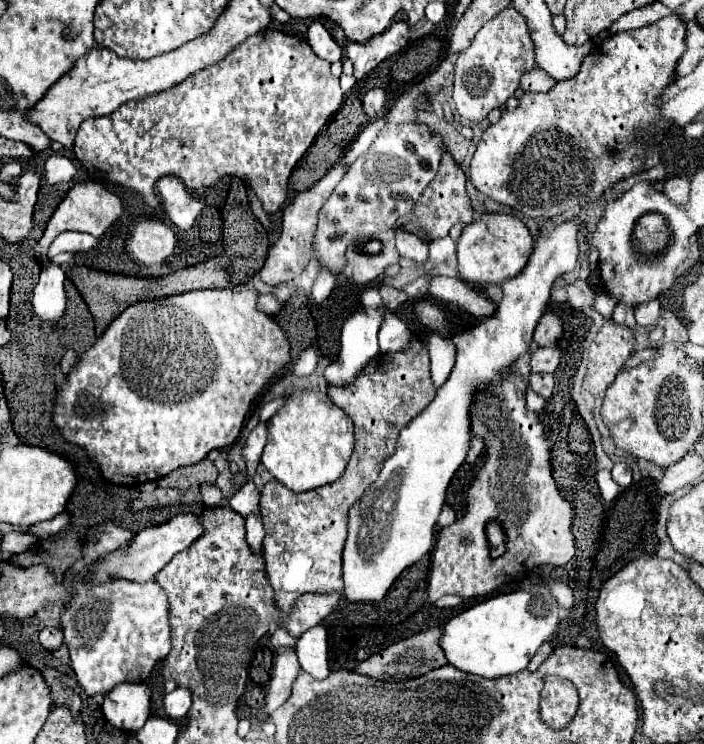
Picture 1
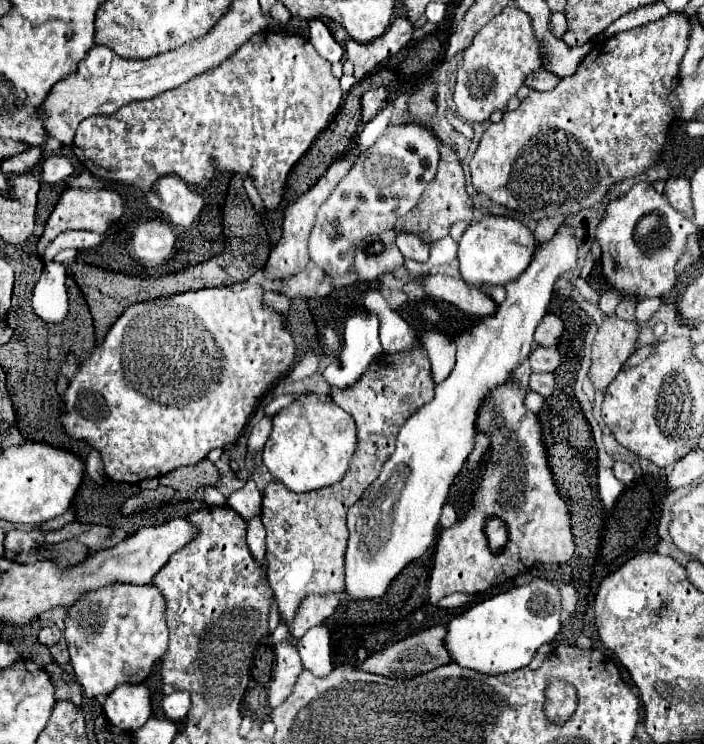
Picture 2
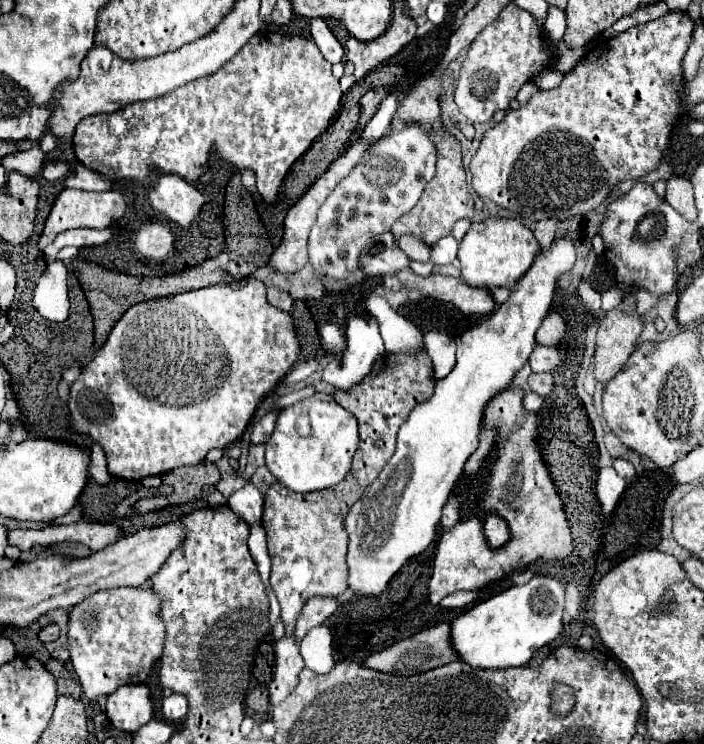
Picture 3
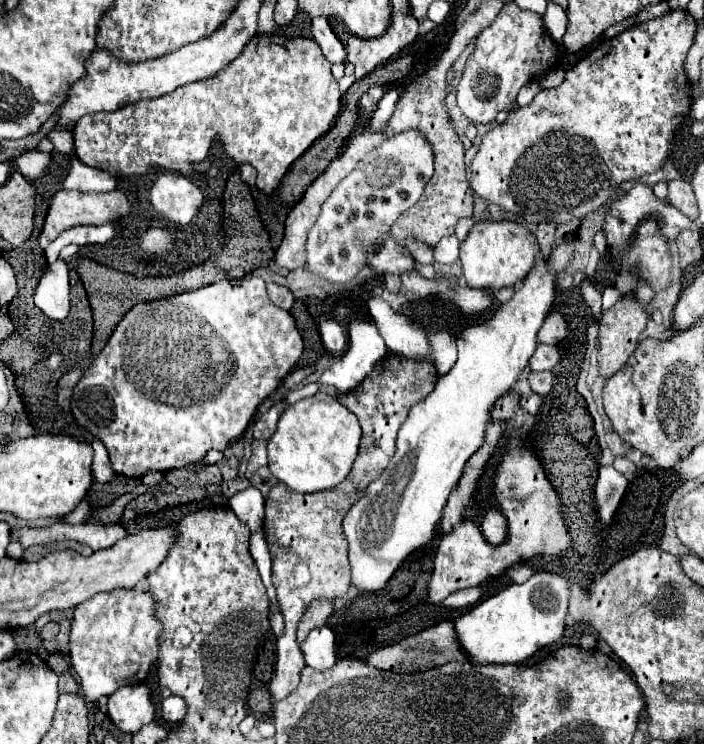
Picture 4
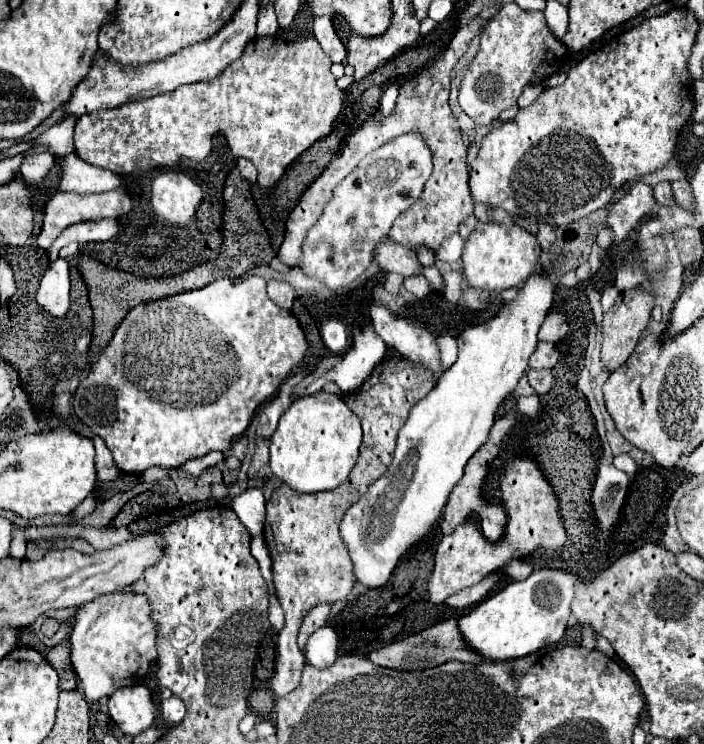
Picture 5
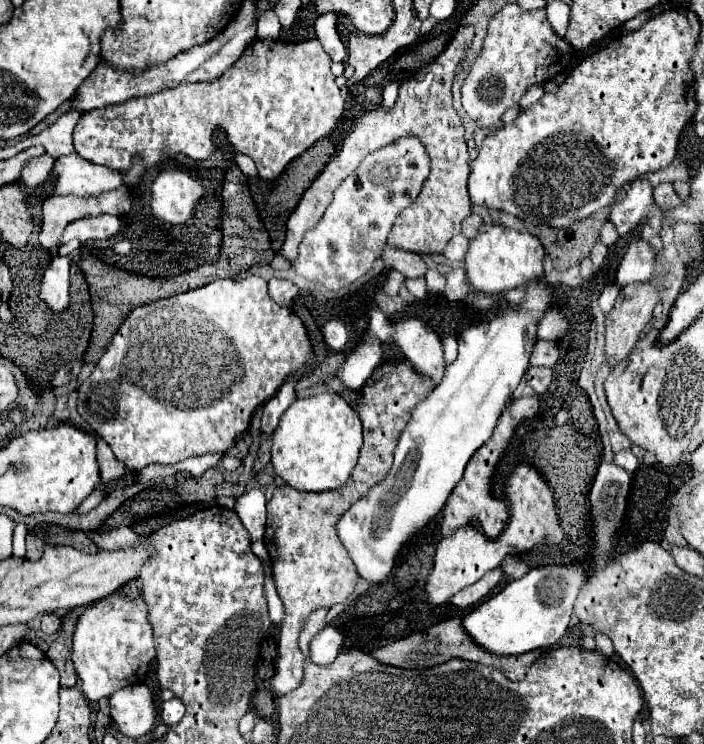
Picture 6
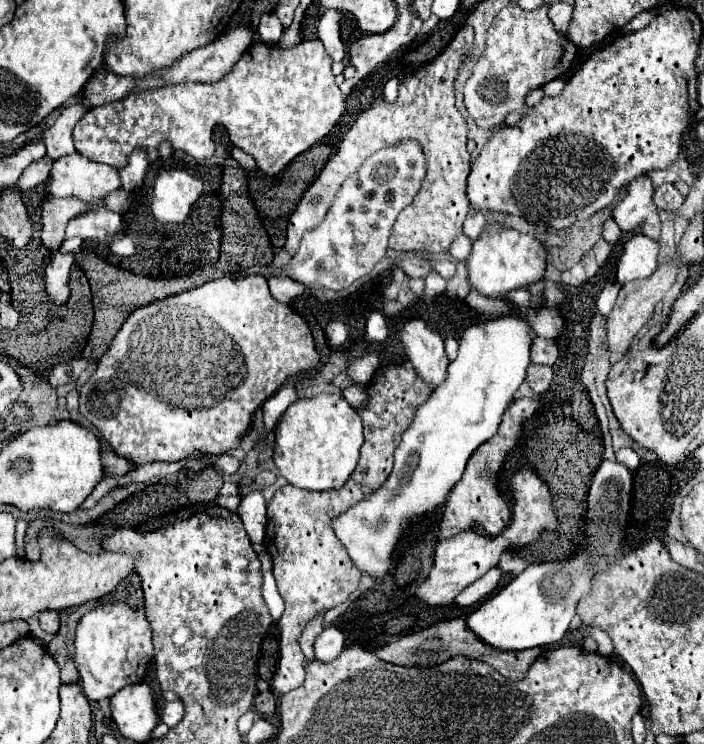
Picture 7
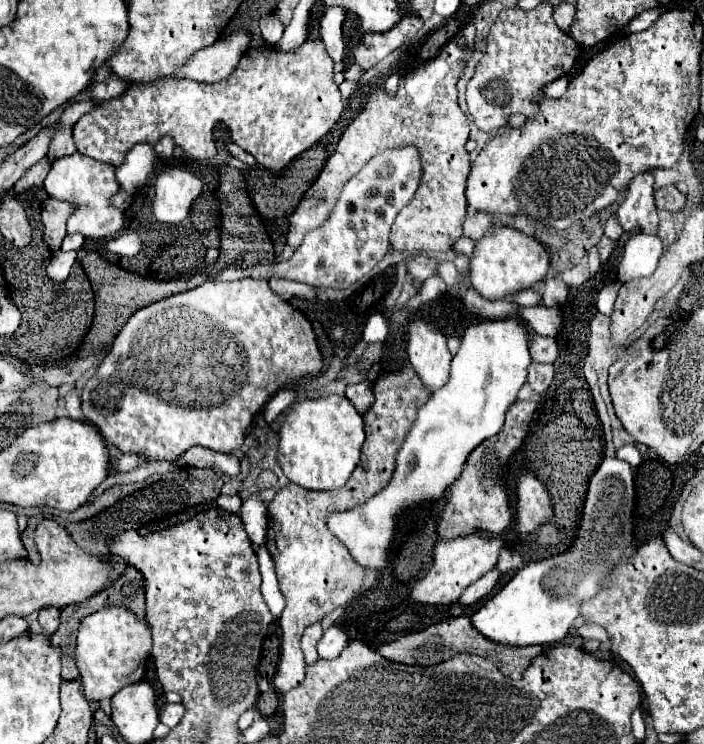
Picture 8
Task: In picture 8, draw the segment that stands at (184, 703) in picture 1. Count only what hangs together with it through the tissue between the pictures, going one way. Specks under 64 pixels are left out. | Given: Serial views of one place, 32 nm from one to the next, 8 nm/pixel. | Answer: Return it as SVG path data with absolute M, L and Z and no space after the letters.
M167 703L160 713L160 722L166 724L168 728L174 728L184 716L184 706L180 703Z

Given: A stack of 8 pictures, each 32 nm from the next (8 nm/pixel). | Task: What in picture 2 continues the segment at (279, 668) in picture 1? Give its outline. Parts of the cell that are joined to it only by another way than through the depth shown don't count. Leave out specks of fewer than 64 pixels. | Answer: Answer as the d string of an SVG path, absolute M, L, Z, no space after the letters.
M290 642L276 644L274 654L276 654L276 666L272 670L272 682L268 684L268 706L270 708L276 708L290 696L298 680L298 674L304 670L302 660L298 656L298 648L294 644Z

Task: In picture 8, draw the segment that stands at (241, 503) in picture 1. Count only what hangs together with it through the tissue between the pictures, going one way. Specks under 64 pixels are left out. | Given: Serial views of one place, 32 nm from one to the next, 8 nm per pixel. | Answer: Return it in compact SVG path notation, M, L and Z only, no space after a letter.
M250 496L246 502L242 502L240 508L240 518L244 522L246 534L254 544L264 544L266 542L266 530L268 530L268 516L266 516L266 506L260 500L260 496Z

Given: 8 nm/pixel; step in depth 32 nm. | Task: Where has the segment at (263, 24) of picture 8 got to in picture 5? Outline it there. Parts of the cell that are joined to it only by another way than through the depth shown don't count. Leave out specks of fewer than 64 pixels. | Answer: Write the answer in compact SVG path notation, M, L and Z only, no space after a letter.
M268 4L264 10L260 10L260 16L258 16L258 36L276 36L278 28L280 26L278 26L274 8L272 4Z

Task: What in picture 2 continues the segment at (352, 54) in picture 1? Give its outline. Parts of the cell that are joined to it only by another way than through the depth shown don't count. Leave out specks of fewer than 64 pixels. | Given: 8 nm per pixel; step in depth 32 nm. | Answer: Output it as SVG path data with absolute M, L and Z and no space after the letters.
M394 18L390 28L376 40L360 44L356 40L346 42L346 58L354 64L354 76L360 80L372 72L382 60L394 56L402 46L410 42L414 24L408 18Z

